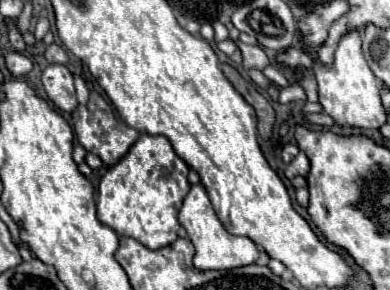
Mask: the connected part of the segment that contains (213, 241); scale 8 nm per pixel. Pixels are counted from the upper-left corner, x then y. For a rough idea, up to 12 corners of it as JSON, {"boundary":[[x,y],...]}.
{"boundary":[[204,186],[178,216],[198,270],[254,264],[258,246],[230,234]]}

